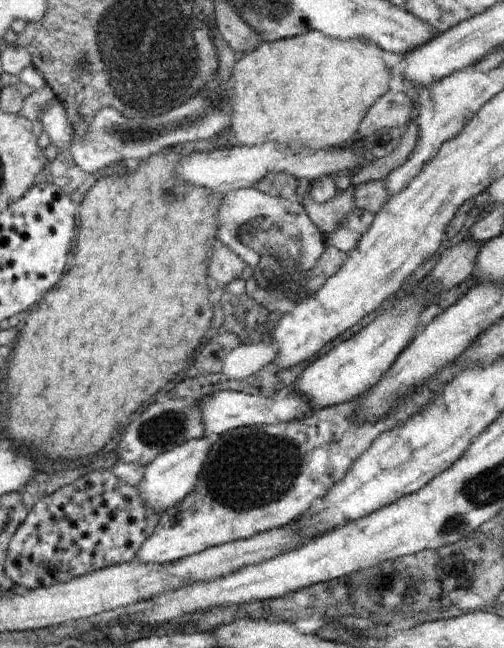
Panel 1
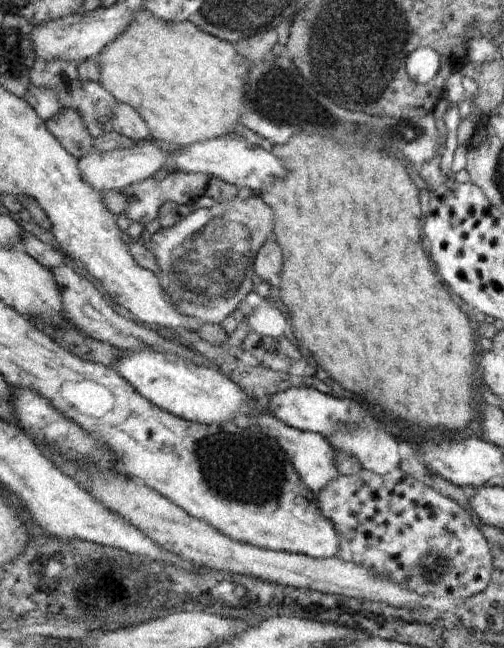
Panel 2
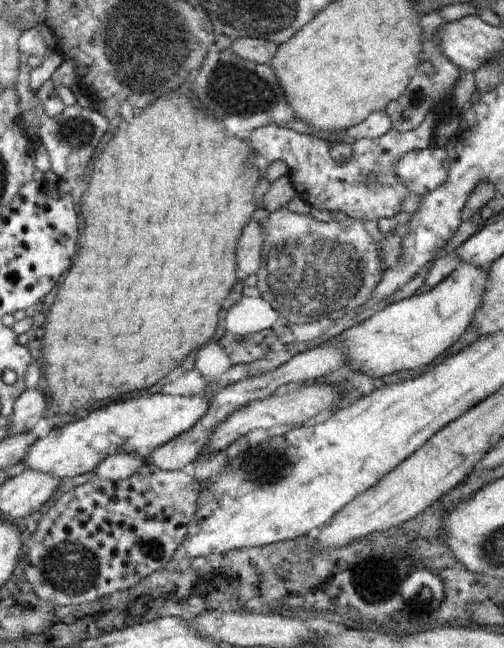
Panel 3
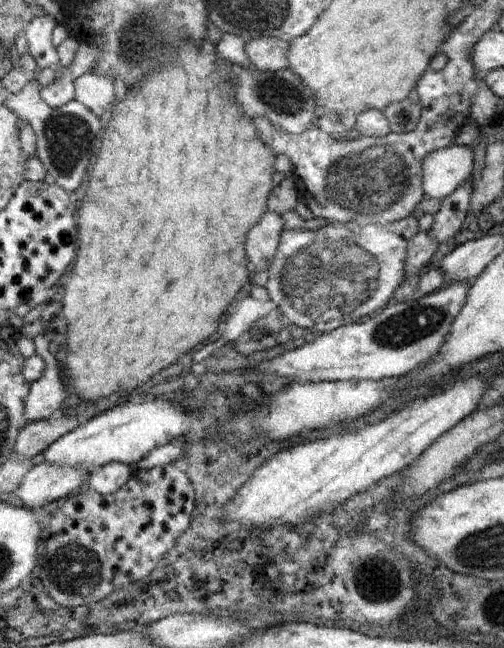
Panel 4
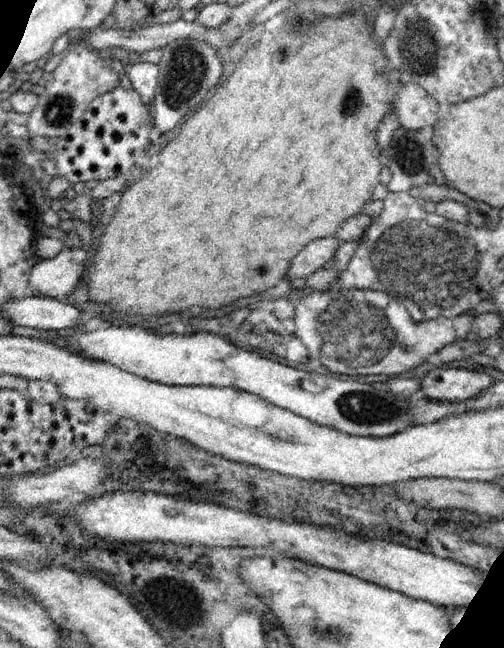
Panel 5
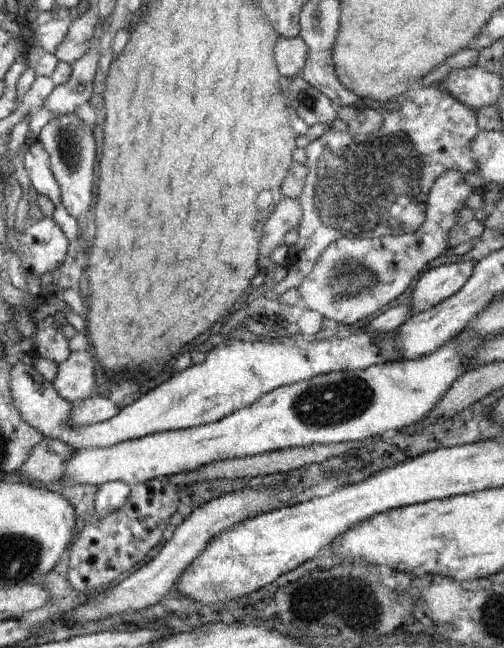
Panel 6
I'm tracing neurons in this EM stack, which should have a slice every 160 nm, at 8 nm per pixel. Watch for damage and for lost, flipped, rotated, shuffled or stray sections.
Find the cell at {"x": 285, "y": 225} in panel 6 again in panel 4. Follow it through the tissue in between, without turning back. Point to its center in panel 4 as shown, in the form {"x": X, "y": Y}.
{"x": 262, "y": 243}

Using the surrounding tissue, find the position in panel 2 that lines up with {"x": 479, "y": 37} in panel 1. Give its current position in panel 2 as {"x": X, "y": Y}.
{"x": 24, "y": 37}

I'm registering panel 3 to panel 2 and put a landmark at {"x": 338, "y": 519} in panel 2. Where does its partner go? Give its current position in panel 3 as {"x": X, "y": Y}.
{"x": 165, "y": 519}

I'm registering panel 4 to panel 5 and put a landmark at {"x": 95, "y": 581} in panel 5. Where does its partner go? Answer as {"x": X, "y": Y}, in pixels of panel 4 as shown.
{"x": 250, "y": 625}

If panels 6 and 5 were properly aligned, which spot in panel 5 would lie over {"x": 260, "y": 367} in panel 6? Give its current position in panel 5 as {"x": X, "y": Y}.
{"x": 237, "y": 365}

